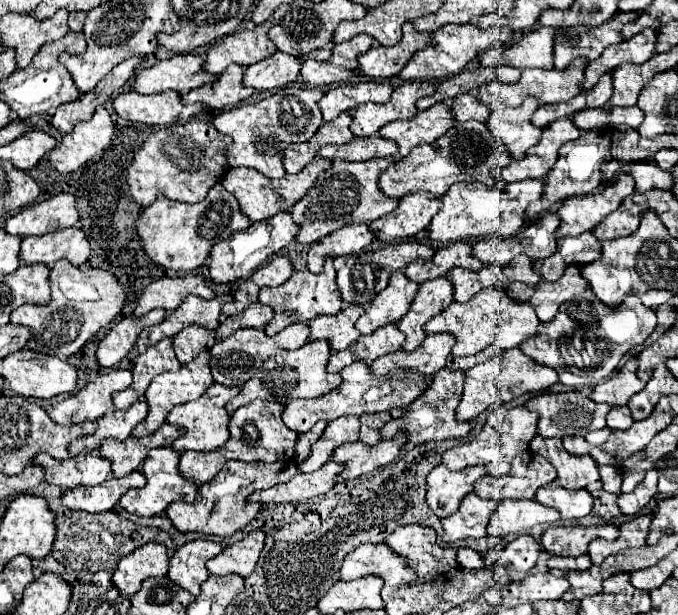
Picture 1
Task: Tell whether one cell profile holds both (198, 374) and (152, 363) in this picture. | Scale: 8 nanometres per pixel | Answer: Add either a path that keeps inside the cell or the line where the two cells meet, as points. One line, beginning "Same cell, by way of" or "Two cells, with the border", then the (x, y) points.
Two cells, with the border (144, 400), (145, 393), (147, 392), (147, 389), (149, 388), (151, 381), (157, 375), (166, 372), (175, 372), (176, 370), (179, 370), (182, 367)

